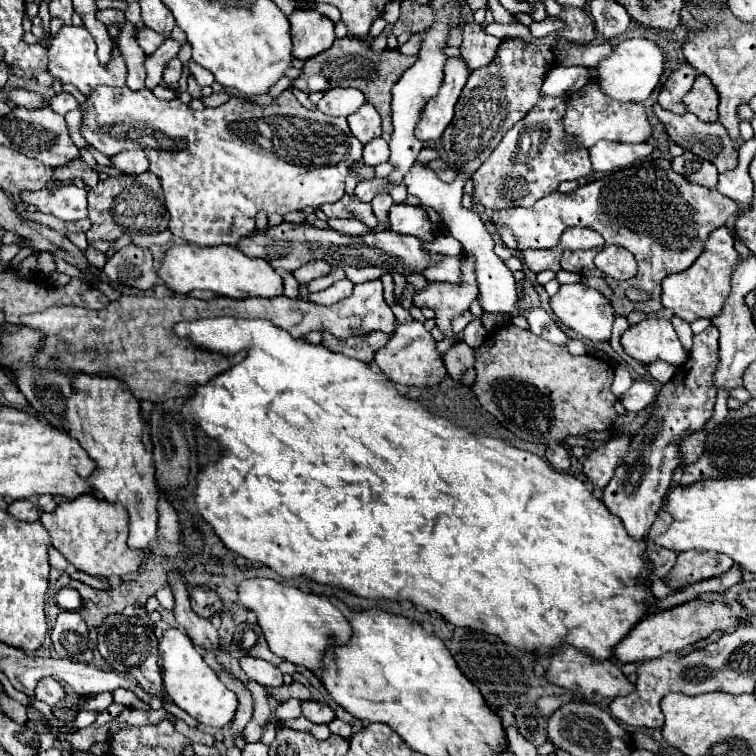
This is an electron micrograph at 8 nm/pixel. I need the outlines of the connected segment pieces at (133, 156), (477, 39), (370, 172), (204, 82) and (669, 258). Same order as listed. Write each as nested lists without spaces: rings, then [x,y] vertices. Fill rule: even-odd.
[[[128,150],[128,152],[122,152],[118,156],[112,158],[114,166],[122,172],[132,172],[132,174],[142,174],[148,170],[150,162],[144,154],[144,150]]]
[[[466,22],[462,26],[462,30],[464,30],[464,42],[462,42],[460,50],[462,50],[462,58],[466,60],[468,68],[476,70],[480,66],[490,64],[494,60],[500,38],[488,36],[484,32],[484,28],[476,22]]]
[[[356,162],[350,166],[350,172],[354,172],[358,176],[358,180],[372,180],[374,178],[374,168],[370,166],[362,166],[362,162]]]
[[[193,60],[189,61],[188,67],[191,74],[201,87],[211,86],[215,81],[212,73],[207,73],[205,68],[196,64]]]
[[[658,158],[658,160],[644,160],[640,164],[634,164],[626,170],[618,170],[608,174],[602,180],[594,180],[586,186],[580,186],[578,190],[570,192],[570,194],[562,194],[562,192],[554,192],[548,194],[546,198],[538,200],[534,206],[530,208],[506,208],[506,210],[498,210],[494,212],[494,224],[500,228],[502,224],[510,226],[514,236],[518,238],[518,250],[528,250],[528,248],[554,248],[560,242],[560,236],[566,228],[570,226],[584,226],[584,228],[592,228],[596,230],[600,236],[604,236],[606,244],[620,244],[626,250],[630,250],[636,256],[638,262],[638,274],[632,280],[626,282],[616,282],[610,276],[606,276],[608,286],[614,292],[614,310],[620,316],[628,316],[632,310],[642,310],[646,314],[650,312],[658,312],[662,310],[662,302],[660,302],[660,294],[662,294],[662,280],[670,274],[682,272],[688,266],[694,264],[694,260],[698,258],[698,254],[702,254],[702,246],[704,240],[710,236],[712,230],[724,226],[728,222],[728,218],[738,210],[738,204],[734,200],[730,200],[728,196],[722,196],[718,190],[710,190],[710,188],[702,188],[698,184],[688,182],[686,178],[682,178],[680,174],[676,174],[670,166],[668,160]],[[628,286],[636,286],[642,290],[648,290],[652,294],[652,298],[644,304],[632,304],[626,296],[624,290]]]

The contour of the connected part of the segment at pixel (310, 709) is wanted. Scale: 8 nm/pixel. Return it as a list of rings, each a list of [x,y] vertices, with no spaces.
[[[316,700],[302,702],[302,714],[314,724],[328,724],[334,720],[334,712],[326,704],[320,704]]]

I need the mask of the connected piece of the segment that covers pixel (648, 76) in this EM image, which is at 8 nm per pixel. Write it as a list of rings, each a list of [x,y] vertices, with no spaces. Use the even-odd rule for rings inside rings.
[[[632,38],[622,40],[618,46],[612,48],[610,56],[602,58],[596,64],[596,80],[602,86],[602,92],[618,102],[644,102],[660,80],[660,72],[664,68],[664,54],[662,50],[646,38]]]

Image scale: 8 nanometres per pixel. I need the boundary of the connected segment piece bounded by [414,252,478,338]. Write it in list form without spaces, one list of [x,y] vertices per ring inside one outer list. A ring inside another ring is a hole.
[[[460,252],[460,270],[462,270],[462,282],[432,282],[414,296],[414,304],[418,308],[432,308],[436,312],[436,326],[446,334],[446,338],[452,338],[452,318],[466,312],[470,308],[470,302],[478,296],[476,286],[476,274],[474,274],[474,258],[470,254]]]

